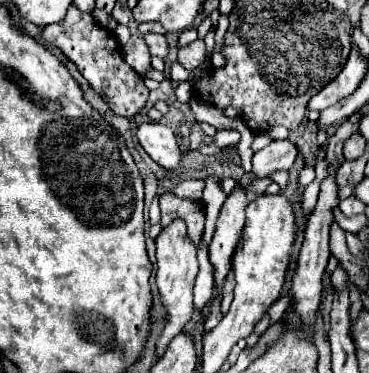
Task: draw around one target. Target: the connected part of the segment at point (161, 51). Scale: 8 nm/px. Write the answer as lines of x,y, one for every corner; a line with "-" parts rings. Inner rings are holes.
145,33
143,39
147,41
149,45
149,51
151,55
157,55
157,57
164,58
168,54
168,42
164,35
157,35
157,33

